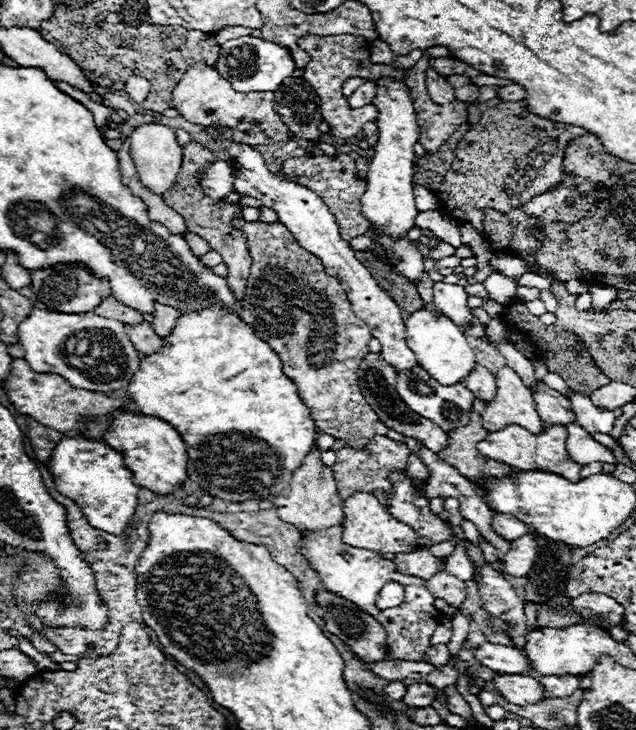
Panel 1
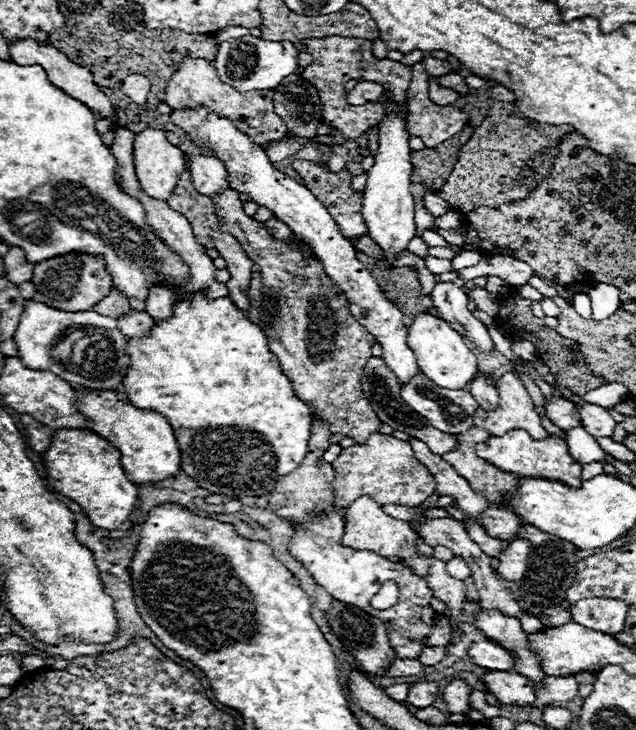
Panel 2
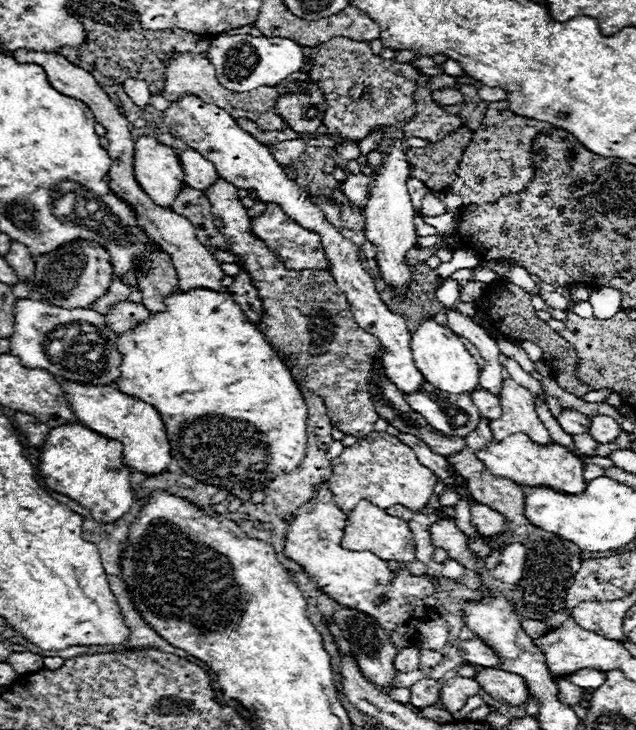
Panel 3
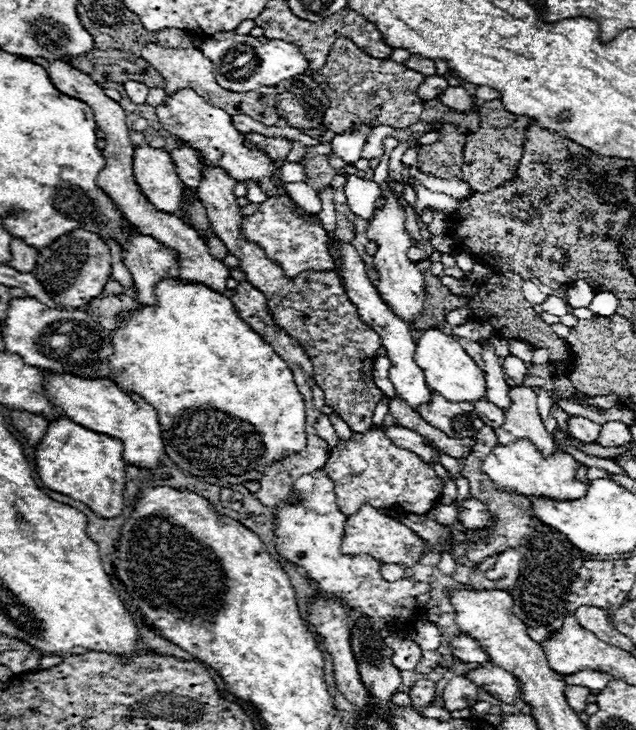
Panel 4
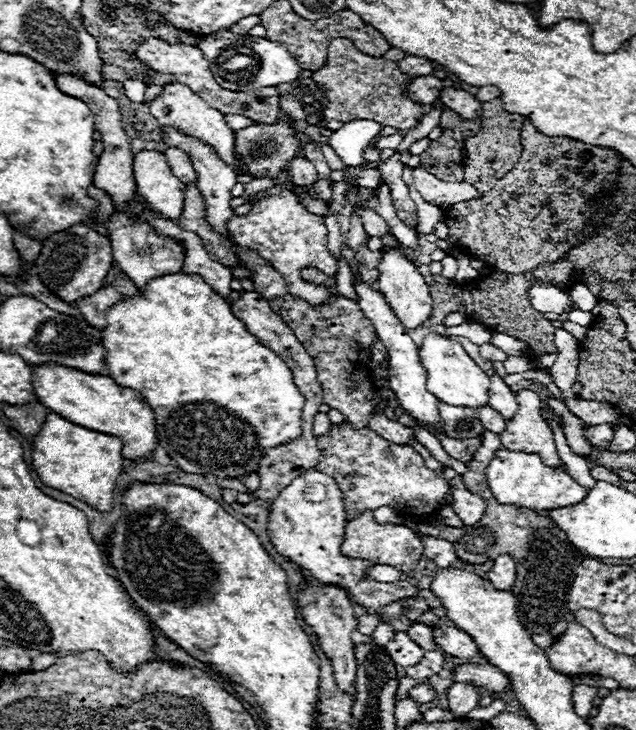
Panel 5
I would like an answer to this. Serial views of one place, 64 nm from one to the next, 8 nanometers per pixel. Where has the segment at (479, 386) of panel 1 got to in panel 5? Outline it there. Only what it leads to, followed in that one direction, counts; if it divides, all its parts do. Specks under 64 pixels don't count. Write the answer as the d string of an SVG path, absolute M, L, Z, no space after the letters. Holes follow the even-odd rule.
M482 406L482 408L478 408L478 414L480 414L480 422L482 422L482 426L486 428L486 430L492 430L494 434L500 434L500 432L504 432L504 428L506 428L506 420L492 408L492 406Z

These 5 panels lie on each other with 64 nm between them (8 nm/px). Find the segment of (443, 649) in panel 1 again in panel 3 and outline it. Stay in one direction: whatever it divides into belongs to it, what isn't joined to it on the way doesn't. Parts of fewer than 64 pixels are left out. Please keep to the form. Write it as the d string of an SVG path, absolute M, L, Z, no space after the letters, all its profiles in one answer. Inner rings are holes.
M420 650L420 670L432 668L438 662L442 662L442 652L440 650Z

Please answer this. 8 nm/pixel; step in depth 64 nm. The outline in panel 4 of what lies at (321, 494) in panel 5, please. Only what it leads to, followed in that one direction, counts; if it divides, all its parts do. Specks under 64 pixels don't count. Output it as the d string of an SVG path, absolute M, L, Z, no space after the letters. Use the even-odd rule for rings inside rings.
M322 470L298 478L294 490L302 494L302 500L292 506L282 506L276 514L278 554L302 566L324 594L340 598L350 608L360 610L362 614L390 626L394 632L410 632L422 614L418 596L430 592L432 586L428 582L416 582L406 576L396 582L386 582L380 574L382 562L374 560L370 554L348 556L340 552L346 516L336 504L334 484Z

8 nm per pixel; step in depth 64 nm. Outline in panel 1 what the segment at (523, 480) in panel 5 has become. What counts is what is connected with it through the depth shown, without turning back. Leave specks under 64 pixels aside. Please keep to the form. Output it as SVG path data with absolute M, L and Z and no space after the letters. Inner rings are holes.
M508 424L506 428L502 428L498 432L488 432L488 436L478 444L478 450L484 456L490 456L504 464L510 464L512 468L518 468L518 470L542 468L544 472L558 472L560 476L566 476L568 480L580 480L582 466L568 456L566 440L568 440L568 432L566 432L566 426L562 426L562 424L546 426L540 434L532 434L522 426Z

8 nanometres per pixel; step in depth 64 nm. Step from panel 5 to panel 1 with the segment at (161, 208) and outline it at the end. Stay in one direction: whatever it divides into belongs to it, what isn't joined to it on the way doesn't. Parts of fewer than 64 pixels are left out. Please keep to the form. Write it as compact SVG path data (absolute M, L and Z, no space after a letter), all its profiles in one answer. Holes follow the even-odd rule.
M142 124L134 128L128 138L130 138L130 158L136 164L140 182L148 190L162 196L174 184L182 164L182 146L176 140L176 128L162 126L162 124Z

